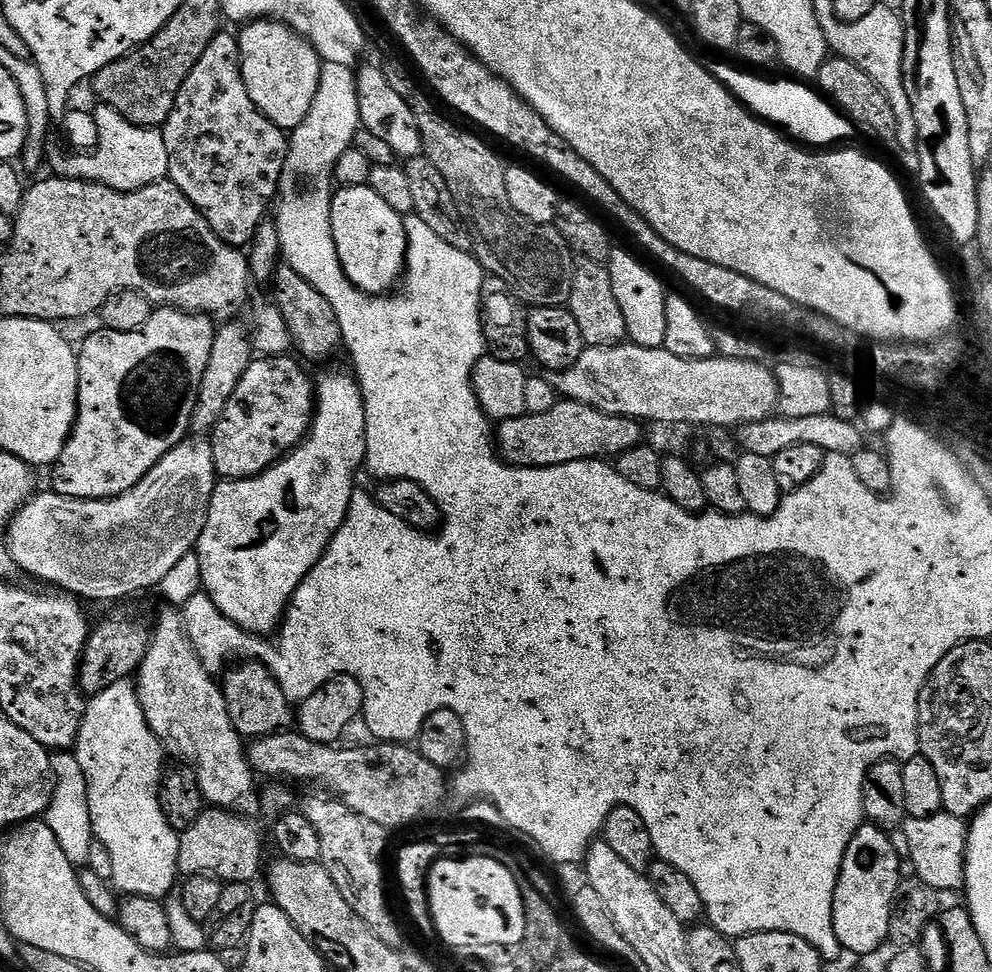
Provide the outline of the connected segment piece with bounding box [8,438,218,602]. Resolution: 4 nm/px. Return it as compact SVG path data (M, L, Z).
M189 438L184 443L177 444L174 450L166 453L162 462L158 462L158 466L154 466L154 470L150 470L150 474L146 474L146 478L142 478L142 482L138 482L138 486L134 486L134 490L121 496L115 496L109 500L83 500L82 498L59 496L57 492L51 490L45 490L44 493L41 491L39 494L33 495L32 499L16 513L12 523L8 526L8 549L17 567L22 572L29 572L30 575L45 580L48 583L45 585L71 592L73 596L80 597L81 601L84 602L89 602L88 600L124 600L127 596L134 595L135 592L144 592L147 588L154 587L155 589L160 586L163 579L166 578L166 574L170 573L170 570L173 570L174 566L182 561L182 558L195 549L202 530L206 526L206 518L210 514L210 502L218 483L211 443L204 438L196 439L200 440Z

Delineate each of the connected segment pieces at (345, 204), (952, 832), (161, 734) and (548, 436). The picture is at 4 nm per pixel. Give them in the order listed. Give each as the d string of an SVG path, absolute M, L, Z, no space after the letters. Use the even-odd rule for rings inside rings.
M370 186L335 189L332 198L334 244L344 272L356 288L371 296L382 296L401 283L408 262L408 234L404 221L405 217L390 210Z
M941 812L926 819L907 817L901 825L906 848L916 870L917 879L926 882L937 892L959 891L964 884L964 858L968 842L967 823L956 815Z
M164 606L151 634L152 645L136 684L144 719L164 745L167 755L177 756L181 765L194 770L198 786L211 807L240 810L252 800L254 773L248 764L245 741L234 730L234 722L230 722L223 687L206 670L184 629L183 615L175 607Z
M561 399L546 414L525 414L513 420L499 421L494 432L498 452L510 464L520 468L549 468L579 460L615 458L621 452L642 444L642 424L625 416L611 416L577 400Z

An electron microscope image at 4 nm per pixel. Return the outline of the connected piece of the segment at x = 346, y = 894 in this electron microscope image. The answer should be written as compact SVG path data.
M312 796L302 805L304 816L314 822L314 828L322 838L319 863L323 864L330 878L334 878L334 886L342 890L342 898L350 902L354 914L358 914L358 918L362 918L362 922L366 922L366 926L370 926L370 930L374 930L374 934L378 934L386 946L399 949L404 936L388 909L388 892L384 889L384 860L376 845L378 829L350 806L324 796Z

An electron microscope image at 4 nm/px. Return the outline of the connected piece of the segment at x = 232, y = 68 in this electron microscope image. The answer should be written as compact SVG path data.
M221 30L206 46L206 54L198 58L198 66L190 70L190 78L182 82L174 110L162 129L170 158L168 176L173 184L190 198L190 202L210 222L210 226L233 248L251 245L256 230L265 223L268 207L273 207L285 179L284 163L288 160L288 141L285 129L279 128L250 98L240 69L240 42L228 30Z

